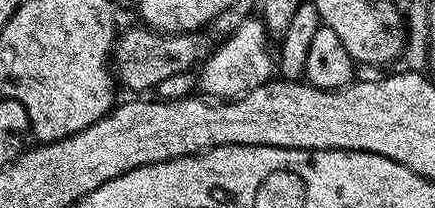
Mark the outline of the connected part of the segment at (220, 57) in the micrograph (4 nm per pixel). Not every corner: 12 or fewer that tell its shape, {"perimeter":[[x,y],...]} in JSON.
{"perimeter":[[249,17],[200,67],[201,90],[223,100],[271,82],[276,59]]}

